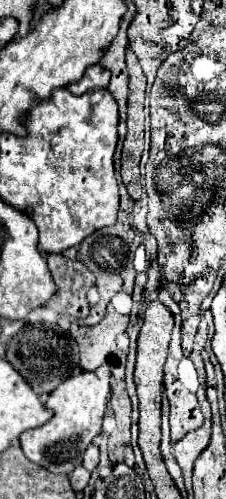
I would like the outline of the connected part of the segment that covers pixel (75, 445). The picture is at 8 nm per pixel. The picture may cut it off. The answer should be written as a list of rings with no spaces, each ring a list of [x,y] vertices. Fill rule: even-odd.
[[[99,366],[93,372],[81,372],[79,376],[71,376],[61,386],[57,386],[47,400],[47,408],[55,412],[53,418],[41,428],[33,428],[21,434],[23,454],[31,462],[41,464],[53,474],[71,474],[73,468],[83,462],[87,444],[101,432],[105,406],[109,402],[109,380],[109,368]]]

